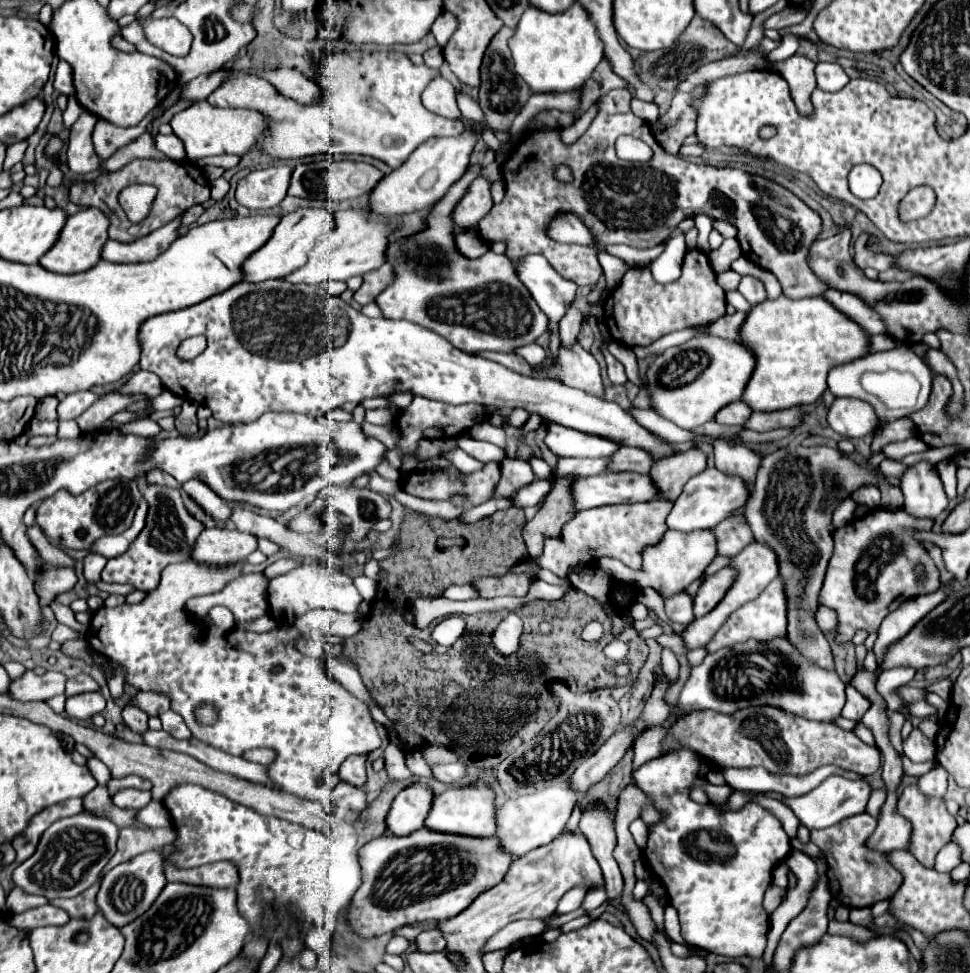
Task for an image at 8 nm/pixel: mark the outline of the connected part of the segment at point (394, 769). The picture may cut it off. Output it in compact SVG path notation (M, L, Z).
M392 743L386 747L384 751L384 763L386 763L386 771L390 775L390 779L400 779L400 781L410 781L414 779L414 775L406 769L404 765L404 755L402 751L398 751Z

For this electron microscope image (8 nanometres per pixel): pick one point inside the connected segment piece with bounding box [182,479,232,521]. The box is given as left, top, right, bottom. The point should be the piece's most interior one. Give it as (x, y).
(211, 505)

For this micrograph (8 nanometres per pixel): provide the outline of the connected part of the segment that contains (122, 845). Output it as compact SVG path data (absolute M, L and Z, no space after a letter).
M174 825L164 827L164 829L136 829L136 827L126 827L120 829L120 839L118 839L118 851L110 859L110 863L104 867L102 875L108 873L114 865L130 861L132 857L150 851L150 849L160 849L162 845L174 843L176 841L176 829Z

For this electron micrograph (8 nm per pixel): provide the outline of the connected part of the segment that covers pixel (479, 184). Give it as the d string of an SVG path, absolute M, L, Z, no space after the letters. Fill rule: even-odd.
M478 175L470 183L466 195L458 201L458 205L454 207L454 213L452 213L452 219L458 227L474 229L480 223L480 219L484 219L488 215L488 211L492 209L490 187L492 187L492 183L484 175Z

